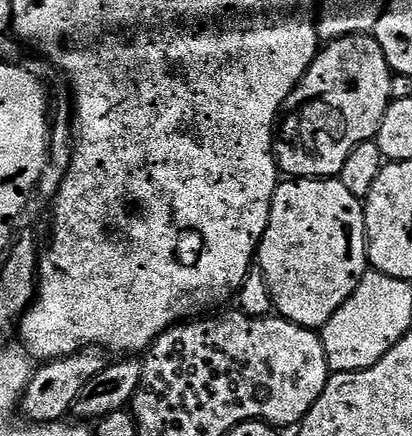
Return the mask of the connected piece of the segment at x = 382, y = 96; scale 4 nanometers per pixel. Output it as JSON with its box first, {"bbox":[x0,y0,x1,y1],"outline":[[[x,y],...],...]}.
{"bbox":[274,35,393,178],"outline":[[[375,35],[339,36],[337,40],[327,41],[316,53],[314,62],[309,66],[308,73],[300,79],[299,86],[284,103],[278,132],[279,135],[280,132],[284,135],[288,144],[277,143],[274,148],[279,171],[288,178],[339,177],[342,166],[346,166],[346,158],[350,158],[354,149],[362,142],[376,139],[376,132],[392,100],[392,76],[393,71],[389,68]]]}

